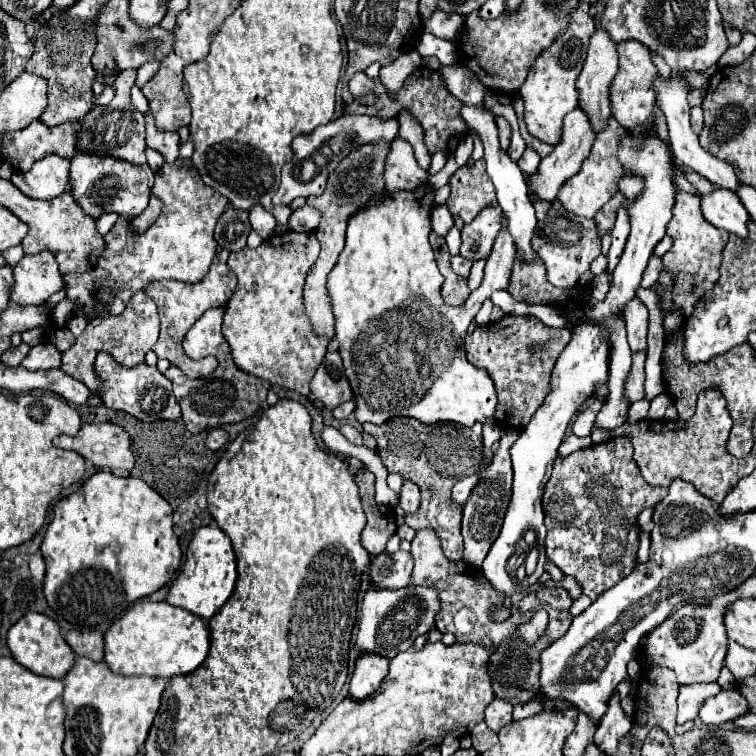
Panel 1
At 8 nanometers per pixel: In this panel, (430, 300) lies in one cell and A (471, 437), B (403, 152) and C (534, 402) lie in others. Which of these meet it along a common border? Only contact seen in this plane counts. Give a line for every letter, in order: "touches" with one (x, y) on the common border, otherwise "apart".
A: touches (424, 423)
B: touches (405, 191)
C: touches (486, 373)

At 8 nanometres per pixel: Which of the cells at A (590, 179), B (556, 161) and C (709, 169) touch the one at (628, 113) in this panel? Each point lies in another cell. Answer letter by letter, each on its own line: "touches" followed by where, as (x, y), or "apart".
A: touches (619, 123)
B: apart
C: touches (653, 89)

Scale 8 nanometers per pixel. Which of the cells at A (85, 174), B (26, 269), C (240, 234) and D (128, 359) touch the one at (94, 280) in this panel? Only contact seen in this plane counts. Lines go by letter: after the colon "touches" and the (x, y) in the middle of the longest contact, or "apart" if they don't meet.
A: touches (152, 184)
B: touches (62, 281)
C: touches (215, 225)
D: touches (126, 304)

